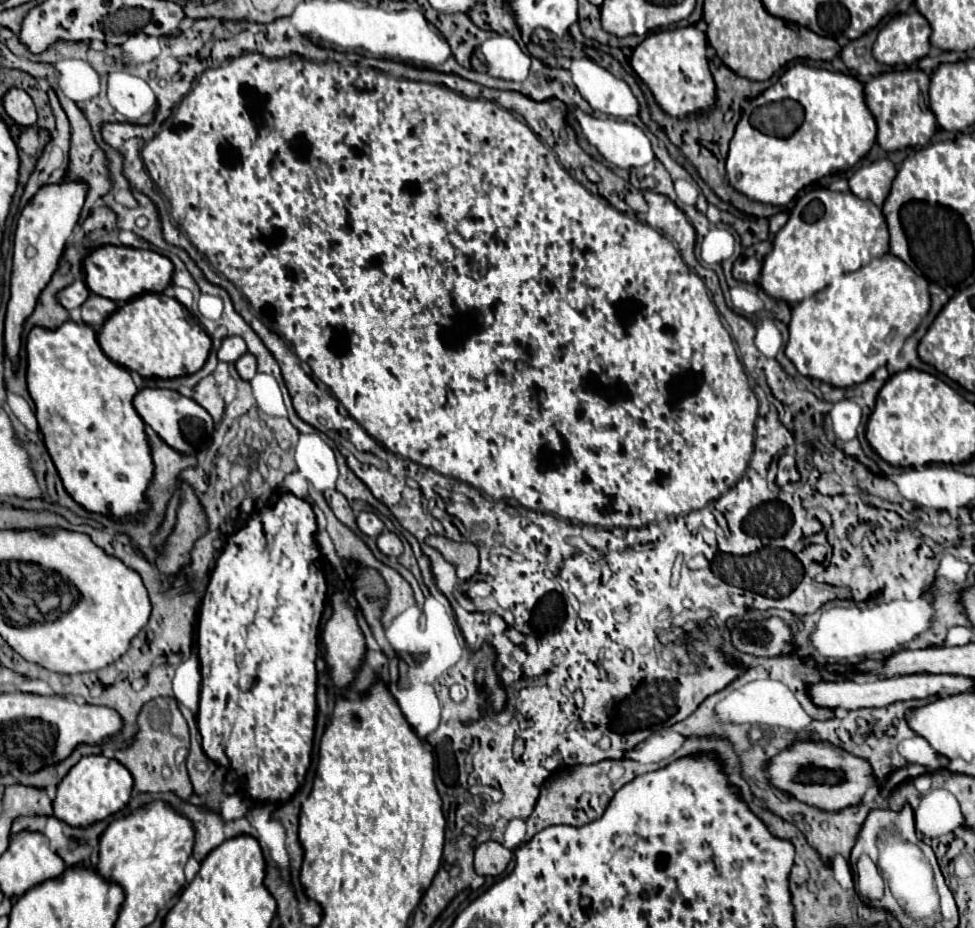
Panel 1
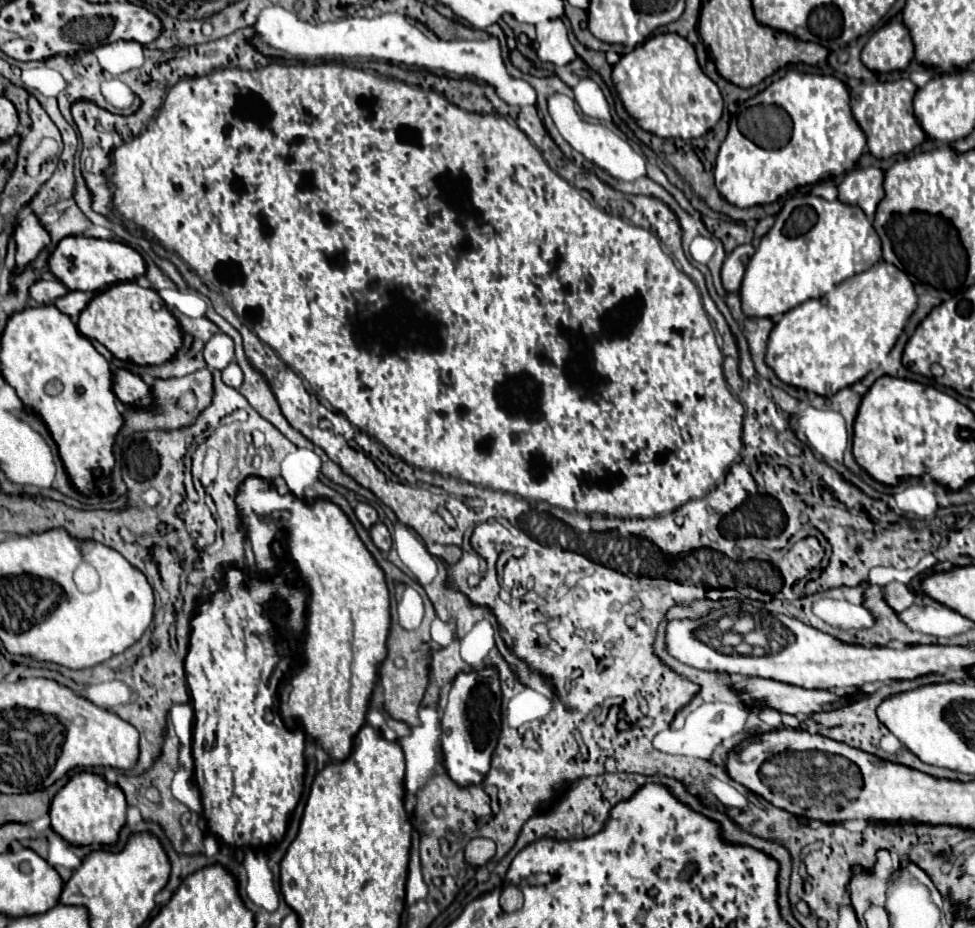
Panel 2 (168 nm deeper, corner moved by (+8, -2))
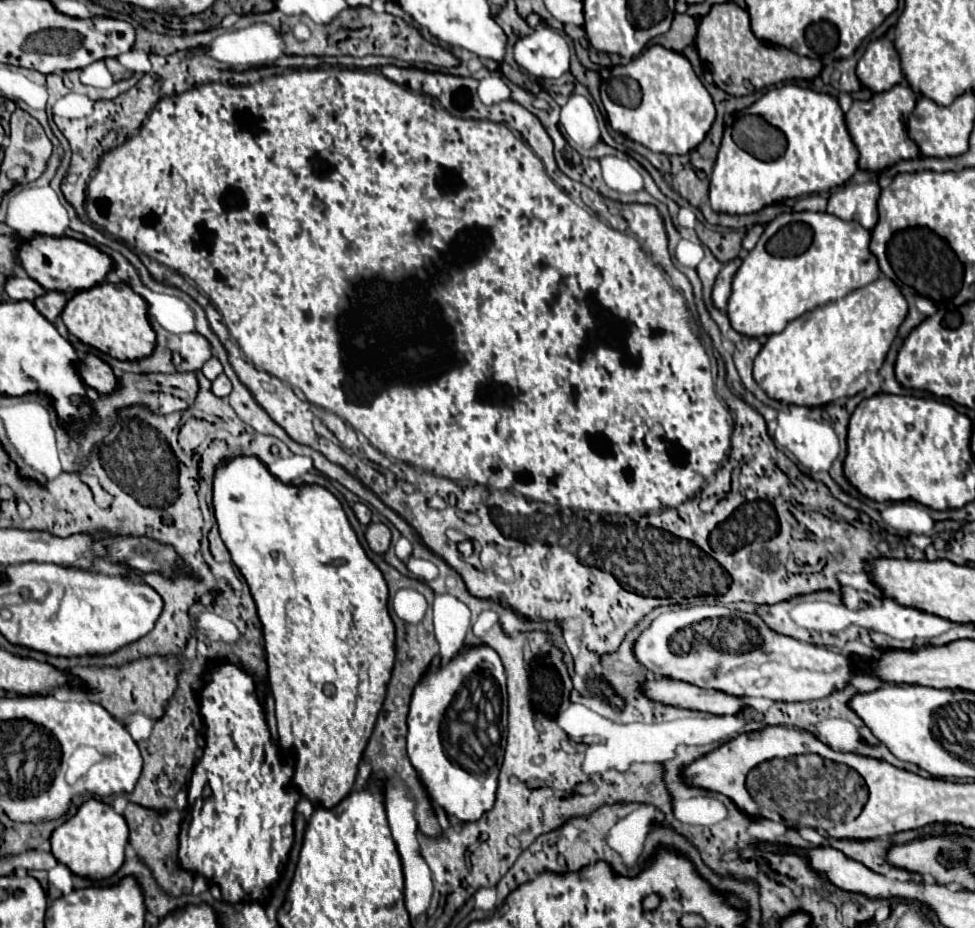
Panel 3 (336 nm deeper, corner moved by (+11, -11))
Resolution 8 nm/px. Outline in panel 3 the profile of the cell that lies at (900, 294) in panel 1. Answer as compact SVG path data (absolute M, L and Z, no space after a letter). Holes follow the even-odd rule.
M889 278L875 280L865 288L853 290L837 302L829 302L799 316L797 320L789 322L783 332L767 338L767 342L755 358L753 378L769 398L797 406L823 406L839 398L855 396L863 392L863 388L869 384L869 378L879 372L885 354L897 334L897 328L905 316L907 302L899 288Z

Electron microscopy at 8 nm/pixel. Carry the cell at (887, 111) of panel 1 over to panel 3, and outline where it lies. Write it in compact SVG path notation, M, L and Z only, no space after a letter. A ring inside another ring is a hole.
M895 86L887 92L875 94L869 100L855 100L849 112L845 114L845 124L851 134L855 148L859 150L859 168L869 172L885 170L901 160L911 160L919 156L917 144L909 138L905 122L915 108L915 94L909 86Z

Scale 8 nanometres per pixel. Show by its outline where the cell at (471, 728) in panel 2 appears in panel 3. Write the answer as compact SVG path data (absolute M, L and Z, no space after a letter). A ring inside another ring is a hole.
M465 646L447 664L439 664L435 670L427 668L413 690L407 726L407 754L429 798L459 822L475 822L489 812L495 804L497 776L507 744L507 688L499 654L489 646Z

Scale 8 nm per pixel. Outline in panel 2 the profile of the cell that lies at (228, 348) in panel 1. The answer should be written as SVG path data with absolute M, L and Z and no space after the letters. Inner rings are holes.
M216 333L204 347L204 361L210 369L224 369L234 359L234 341L226 333Z

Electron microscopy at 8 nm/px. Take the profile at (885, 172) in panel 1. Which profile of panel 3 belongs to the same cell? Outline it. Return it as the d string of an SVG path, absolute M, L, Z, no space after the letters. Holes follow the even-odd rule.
M875 180L863 184L845 184L829 196L827 212L841 220L855 220L871 230L877 224L877 200L881 188Z

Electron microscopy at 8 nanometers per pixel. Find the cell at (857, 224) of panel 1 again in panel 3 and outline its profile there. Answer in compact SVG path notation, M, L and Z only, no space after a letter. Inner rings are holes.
M785 212L777 216L765 226L757 246L747 254L733 278L727 306L727 316L733 330L747 338L771 336L781 332L791 320L803 316L805 312L871 284L879 278L879 264L869 250L869 242L871 232L861 224L841 220L827 212Z

